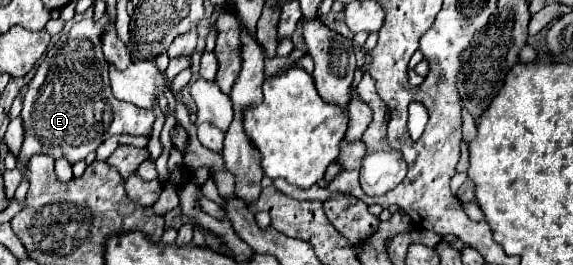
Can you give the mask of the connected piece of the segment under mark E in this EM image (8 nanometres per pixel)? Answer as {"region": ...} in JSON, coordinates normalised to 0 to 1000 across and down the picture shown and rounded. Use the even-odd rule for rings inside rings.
{"region":[[[187,60],[176,75],[141,75],[96,158],[79,204],[58,302],[47,325],[40,377],[44,536],[37,604],[47,619],[58,581],[89,581],[92,596],[117,596],[124,619],[148,604],[176,536],[201,506],[264,513],[267,423],[211,385],[197,362],[190,325],[190,242],[176,196],[173,128],[187,98]]]}

